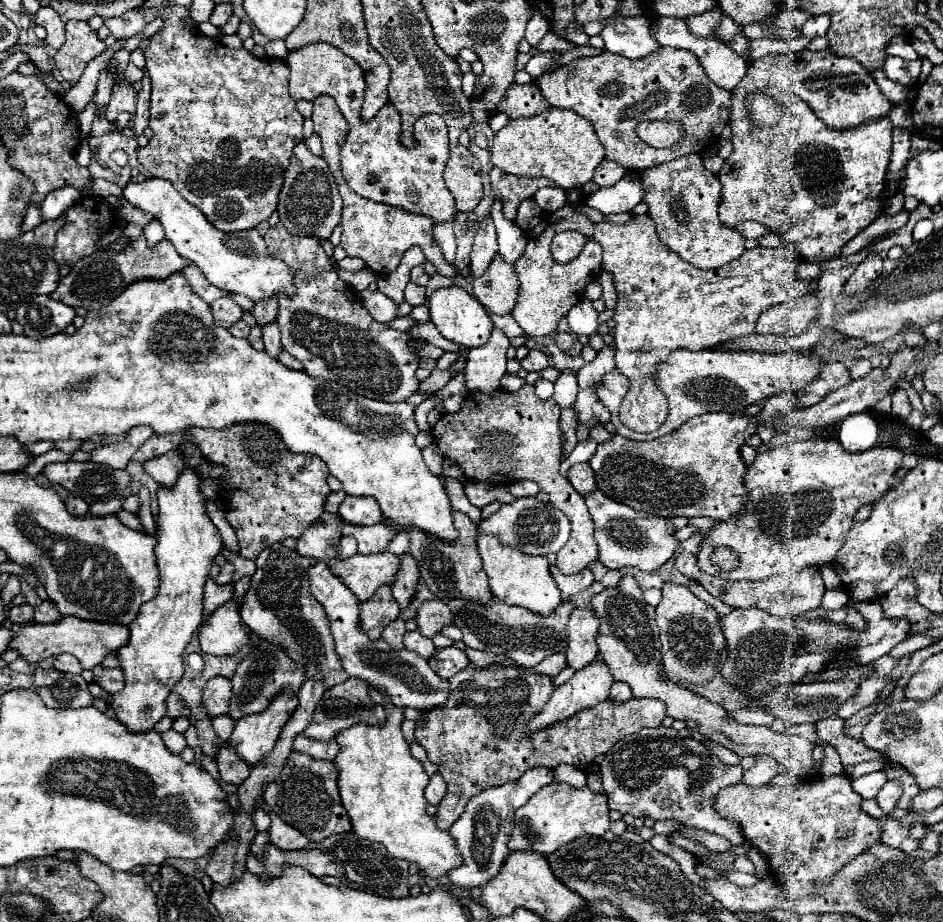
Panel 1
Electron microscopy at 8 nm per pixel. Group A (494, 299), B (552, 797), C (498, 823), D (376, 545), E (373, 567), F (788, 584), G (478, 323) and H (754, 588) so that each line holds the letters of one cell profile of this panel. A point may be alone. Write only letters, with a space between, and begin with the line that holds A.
A
B
C
D
E
F H
G

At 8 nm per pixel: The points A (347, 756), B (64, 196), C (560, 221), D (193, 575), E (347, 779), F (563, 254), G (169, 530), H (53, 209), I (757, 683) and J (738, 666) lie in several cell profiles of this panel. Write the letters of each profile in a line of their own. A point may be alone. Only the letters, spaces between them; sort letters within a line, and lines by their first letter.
A E
B H
C
D G
F
I J

